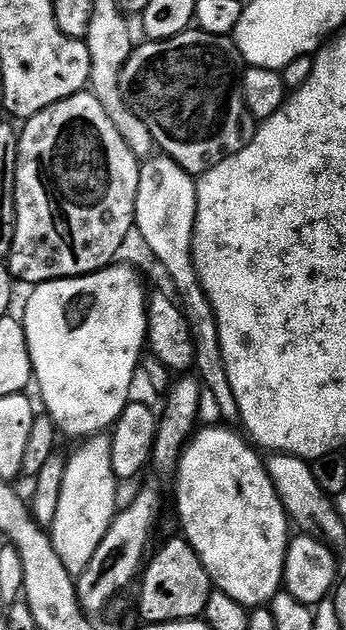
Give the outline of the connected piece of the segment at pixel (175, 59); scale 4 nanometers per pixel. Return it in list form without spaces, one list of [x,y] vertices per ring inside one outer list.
[[[191,28],[178,34],[174,38],[169,38],[163,42],[143,41],[143,46],[138,46],[135,50],[129,51],[129,58],[123,62],[120,67],[120,92],[124,96],[124,100],[136,112],[136,116],[140,116],[140,120],[144,120],[144,124],[148,124],[148,128],[152,132],[157,149],[163,155],[170,157],[180,168],[184,169],[193,176],[201,176],[208,173],[216,164],[223,162],[228,156],[232,156],[237,150],[246,146],[254,138],[256,129],[256,119],[248,112],[246,101],[244,100],[244,92],[240,89],[240,58],[236,53],[233,37],[225,34],[209,34],[197,28]]]

